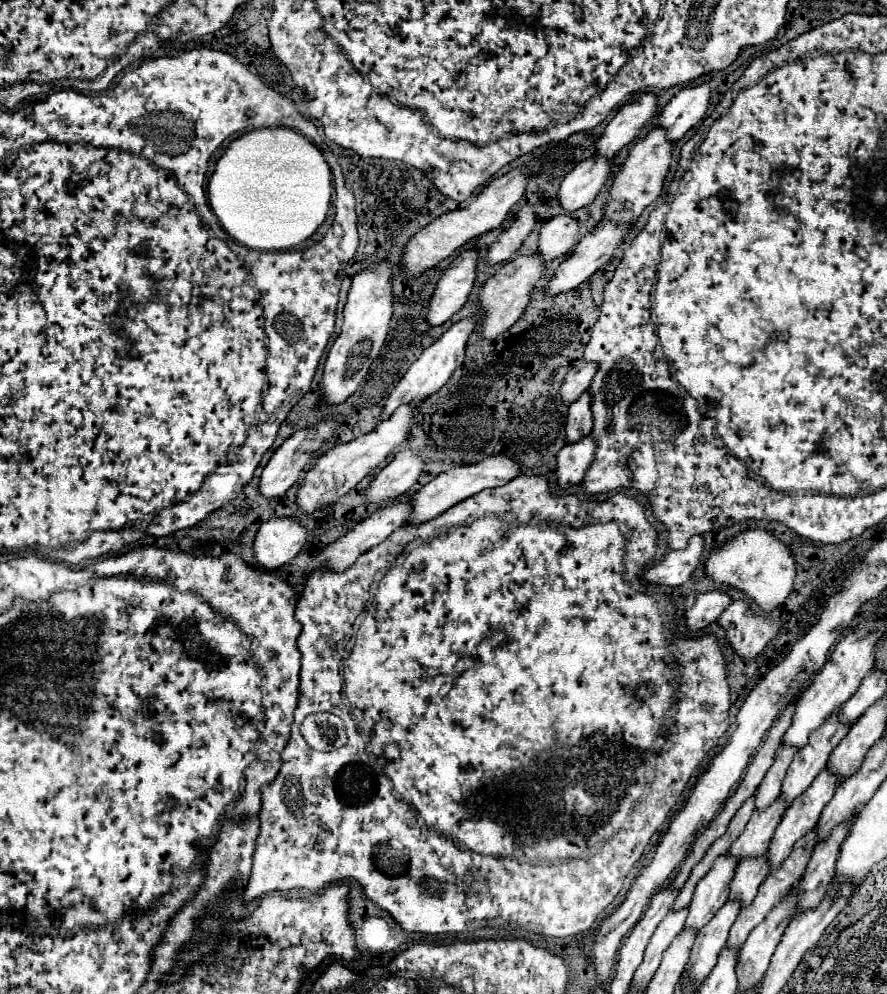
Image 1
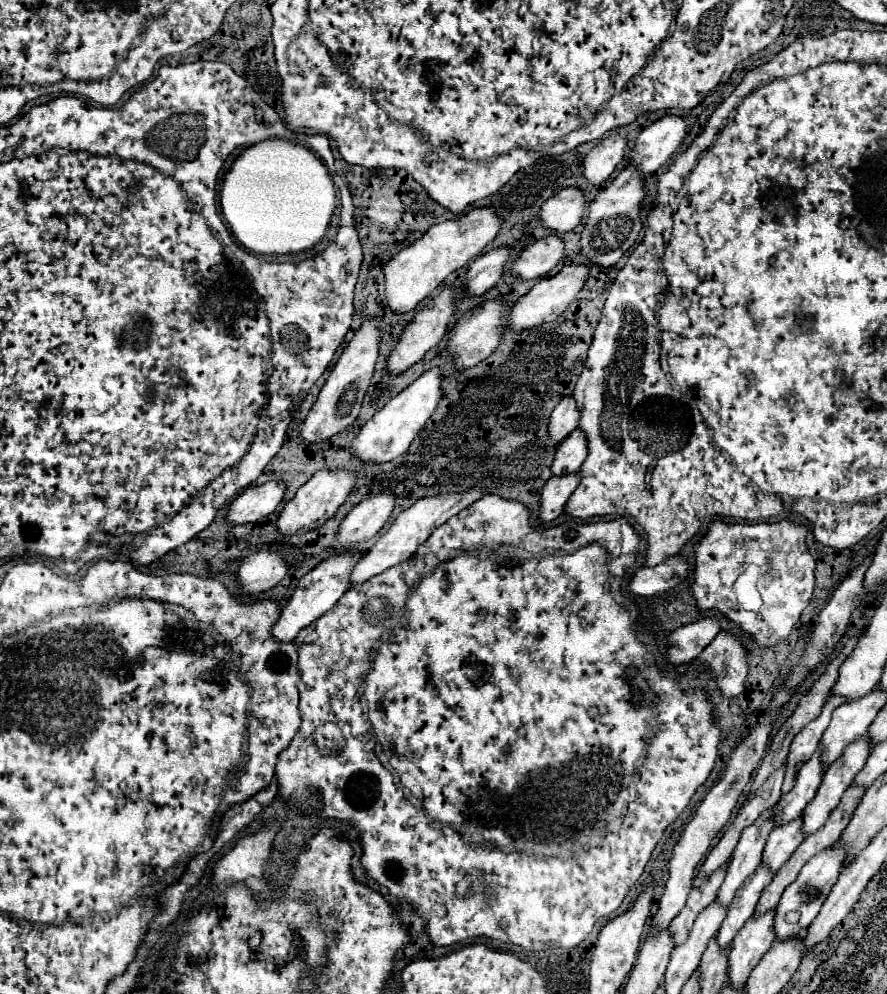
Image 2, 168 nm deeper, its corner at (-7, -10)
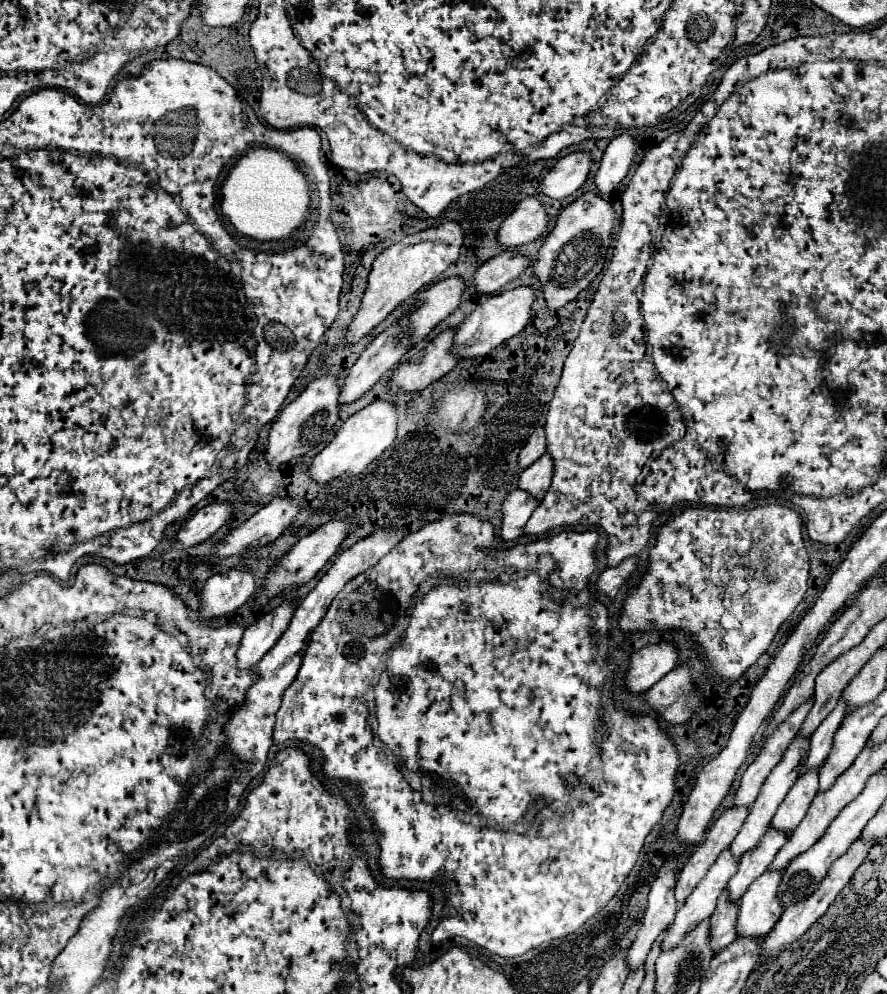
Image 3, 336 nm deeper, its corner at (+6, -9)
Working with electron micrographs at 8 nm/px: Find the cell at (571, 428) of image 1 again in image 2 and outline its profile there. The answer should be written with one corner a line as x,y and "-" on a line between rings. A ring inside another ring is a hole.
576,428
558,446
556,458
552,462
552,472
554,474
576,472
576,470
580,470
580,466
586,458
588,458
588,438
580,428

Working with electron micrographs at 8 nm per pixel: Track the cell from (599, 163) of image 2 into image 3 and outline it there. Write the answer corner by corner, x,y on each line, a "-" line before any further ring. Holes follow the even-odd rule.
569,153
541,179
539,193
551,199
565,199
581,189
591,165
589,153

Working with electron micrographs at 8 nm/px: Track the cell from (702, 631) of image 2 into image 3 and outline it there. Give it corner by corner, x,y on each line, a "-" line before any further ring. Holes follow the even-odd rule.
671,643
647,645
635,651
629,659
629,671
625,675
625,687
629,693
643,693
655,685
661,677
675,669
677,649

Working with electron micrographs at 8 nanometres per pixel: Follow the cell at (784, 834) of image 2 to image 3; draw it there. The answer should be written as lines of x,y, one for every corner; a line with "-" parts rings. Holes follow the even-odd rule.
815,767
815,769
809,769
807,773
803,773
795,781
795,785
789,789
787,797
779,805
771,825
779,831
791,833
801,823
801,819
805,817
817,791
819,791
819,769

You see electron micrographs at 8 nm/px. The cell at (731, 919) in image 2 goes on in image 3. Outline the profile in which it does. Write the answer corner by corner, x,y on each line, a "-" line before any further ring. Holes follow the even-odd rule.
769,827
767,833
761,837
761,841
741,857
739,871
729,879
729,891
733,901
739,901
739,897
743,897
751,881
755,881
755,877
767,871
767,867
771,865
771,861
785,843
787,843
787,833

